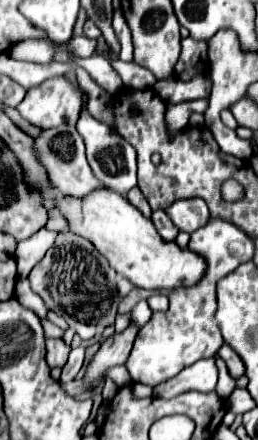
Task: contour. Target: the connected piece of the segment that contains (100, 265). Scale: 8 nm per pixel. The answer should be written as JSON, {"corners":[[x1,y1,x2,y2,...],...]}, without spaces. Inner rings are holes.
{"corners":[[66,230,66,232,58,232,54,246,44,254,44,258,30,270,28,274,30,280,30,288,34,292,38,292,38,296,44,300,44,304,54,310,58,316,62,316,70,328,76,330,76,334,82,340,90,340,96,334,100,334,106,326,114,324,114,316,116,316,116,272,108,266,106,258,96,252,96,248,82,236,76,236,74,232]]}

